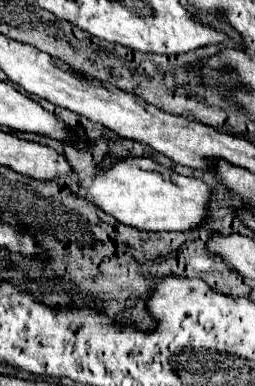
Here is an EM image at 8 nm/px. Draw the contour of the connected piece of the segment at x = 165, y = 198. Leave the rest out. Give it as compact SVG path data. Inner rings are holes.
M124 158L112 166L98 166L90 186L78 186L80 198L96 204L106 214L138 230L188 230L204 222L210 188L196 178L186 178L150 158Z

